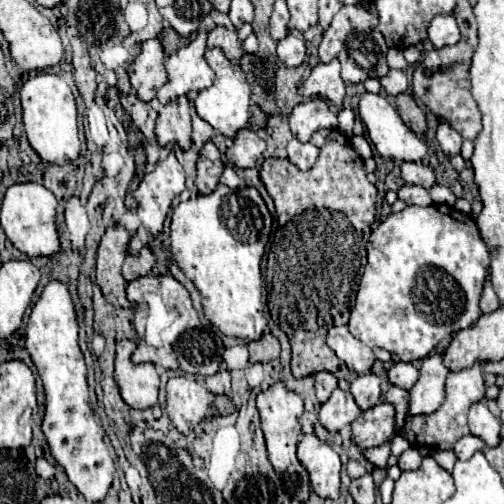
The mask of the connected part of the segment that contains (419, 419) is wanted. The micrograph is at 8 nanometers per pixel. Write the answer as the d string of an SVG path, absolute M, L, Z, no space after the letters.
M474 364L474 366L458 370L458 372L450 372L446 378L446 400L442 402L442 406L432 414L408 416L404 422L404 428L402 428L404 438L408 438L412 446L426 444L436 450L452 450L456 440L470 432L468 422L466 422L470 404L474 404L482 398L484 398L484 378L482 378L480 364Z

